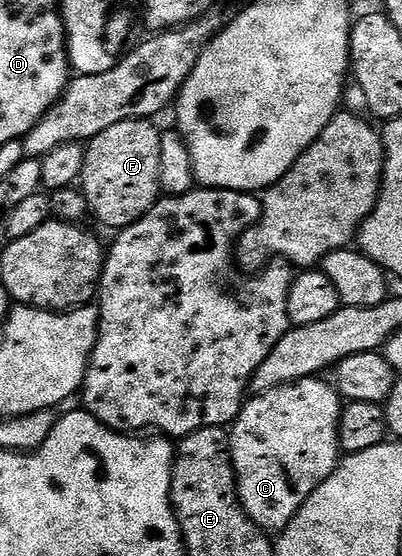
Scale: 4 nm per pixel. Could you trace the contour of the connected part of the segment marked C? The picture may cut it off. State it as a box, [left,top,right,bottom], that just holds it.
[230,378,342,534]

